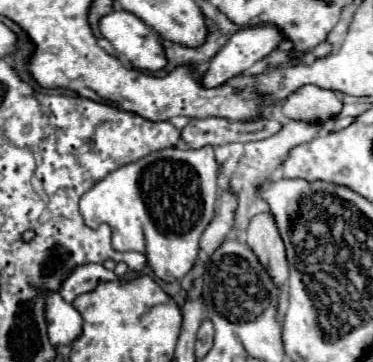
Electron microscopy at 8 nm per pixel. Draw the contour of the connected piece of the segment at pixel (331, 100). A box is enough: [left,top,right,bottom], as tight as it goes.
[284,86,342,120]

